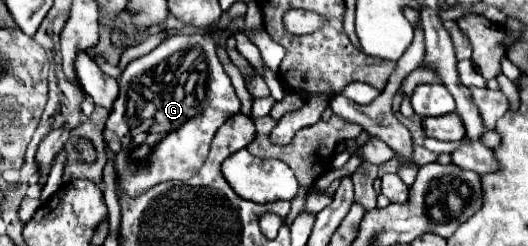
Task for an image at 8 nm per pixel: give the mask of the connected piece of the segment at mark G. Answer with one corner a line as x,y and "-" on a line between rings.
211,34
169,36
153,52
129,62
119,78
119,98
107,118
107,128
121,140
121,152
115,154
117,194
139,196
159,182
195,176
215,132
227,118
239,114
239,106

